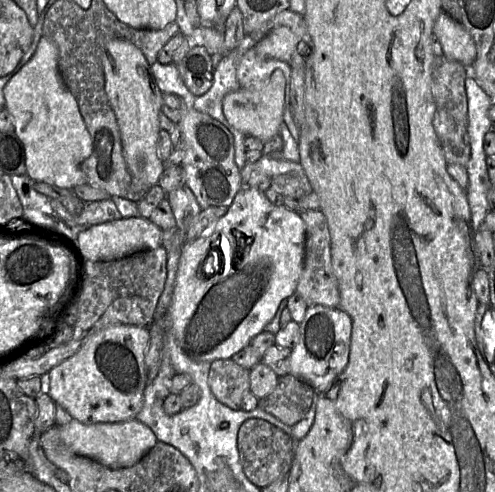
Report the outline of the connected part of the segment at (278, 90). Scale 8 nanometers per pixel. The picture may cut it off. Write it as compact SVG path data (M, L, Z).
M269 81L260 89L240 88L226 94L222 101L223 114L227 122L245 136L267 142L279 134L285 107L284 89L276 82Z

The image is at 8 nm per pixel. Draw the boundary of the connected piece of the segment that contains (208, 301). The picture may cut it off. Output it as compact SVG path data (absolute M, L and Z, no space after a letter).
M249 186L241 187L241 189L235 195L232 204L227 208L225 215L221 217L211 229L214 229L214 231L203 235L201 238L202 242L209 241L211 238L215 238L216 234L214 232L220 232L220 240L223 240L223 237L226 237L225 234L230 233L231 231L239 230L239 232L244 232L243 237L234 240L236 245L235 255L238 257L237 262L234 262L234 264L224 265L222 263L213 263L213 261L217 260L214 256L215 252L211 253L211 255L209 254L206 260L201 263L201 266L197 265L195 268L189 270L190 278L186 289L186 302L183 303L183 297L181 297L181 294L178 294L177 311L175 309L171 309L171 304L169 306L169 316L173 333L181 350L193 361L210 363L215 360L231 359L234 354L249 346L252 339L259 333L263 332L266 325L274 318L282 300L287 300L293 293L296 292L297 283L303 270L306 238L305 223L299 212L291 210L284 205L277 206L272 204L267 199L265 193Z

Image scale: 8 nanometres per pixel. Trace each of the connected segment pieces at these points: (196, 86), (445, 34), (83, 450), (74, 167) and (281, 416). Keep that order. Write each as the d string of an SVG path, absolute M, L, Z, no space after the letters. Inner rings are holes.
M195 44L176 66L185 86L194 97L204 95L212 86L212 60L202 44Z
M441 12L433 25L445 59L460 62L467 68L475 61L477 49L470 33L445 12Z
M73 419L58 428L60 439L70 451L112 468L128 468L139 462L158 442L150 427L131 419L117 423L84 424Z
M42 36L36 51L32 58L9 80L5 85L3 92L5 98L5 107L11 115L11 120L14 125L14 131L17 137L20 139L25 150L25 163L27 169L27 175L33 181L42 181L59 188L73 189L76 186L83 185L87 183L86 176L81 169L82 162L87 159L92 153L92 140L90 134L85 126L84 120L80 114L77 101L69 89L65 86L58 70L58 57L59 50L56 44L48 37Z
M288 373L278 377L275 389L267 396L259 399L258 407L292 427L307 415L314 400L316 404L316 393L309 383Z

